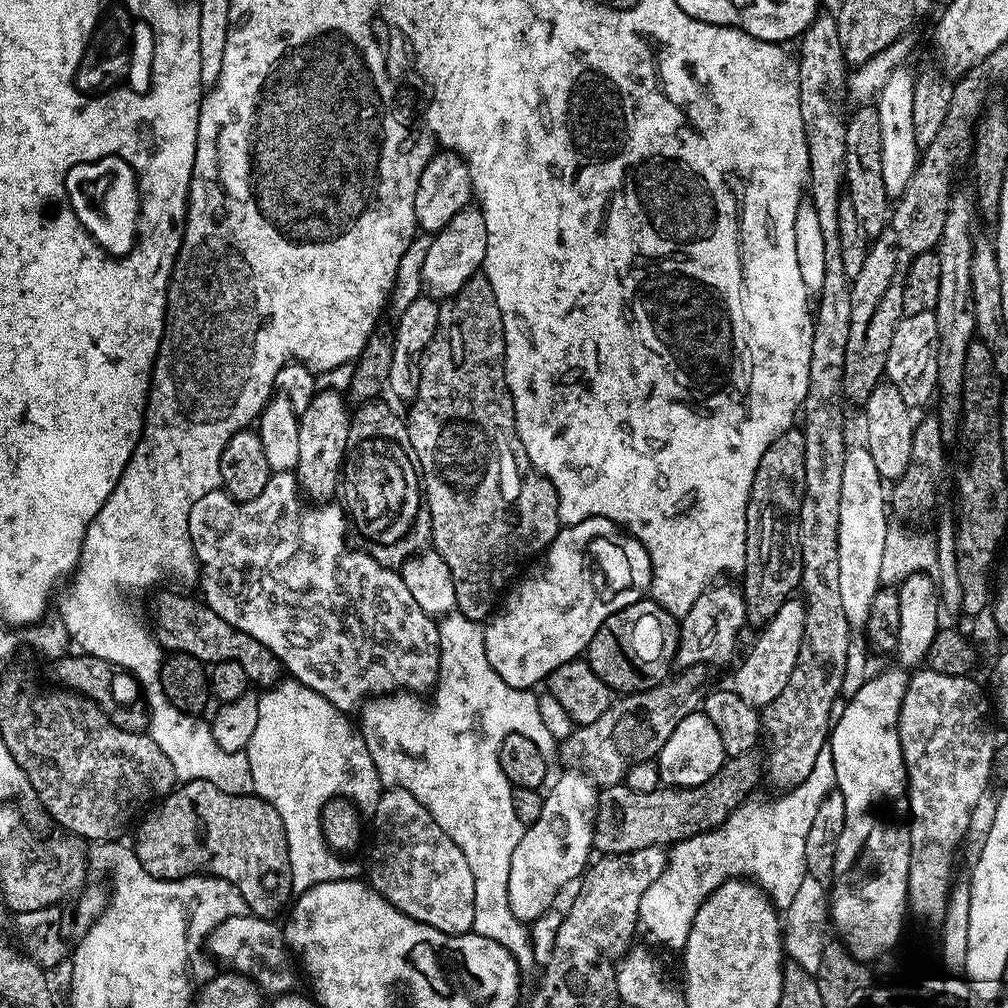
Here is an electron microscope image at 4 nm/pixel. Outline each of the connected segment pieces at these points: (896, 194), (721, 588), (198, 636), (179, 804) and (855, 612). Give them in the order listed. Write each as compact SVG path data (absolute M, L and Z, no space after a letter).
M901 66L886 78L886 86L882 86L879 96L874 101L878 110L878 122L882 122L882 179L886 182L889 197L899 198L910 186L910 178L914 178L914 170L922 155L922 149L914 138L914 88L916 76Z
M725 582L713 583L690 606L690 610L680 620L680 641L676 651L675 663L680 668L689 668L695 664L724 664L736 648L736 639L740 636L740 627L745 627L744 593L739 587L731 588Z
M164 592L157 598L154 635L161 648L169 653L185 652L201 660L205 666L217 664L219 660L236 660L246 670L249 681L256 683L257 680L264 684L262 686L273 686L282 680L280 659L265 644L218 618L212 608L200 602L195 604L184 596Z
M190 780L169 792L152 810L141 822L140 829L136 832L136 844L134 843L138 862L142 862L151 876L160 880L181 880L184 876L201 874L217 876L240 891L253 916L275 917L274 914L285 903L285 906L289 903L293 890L286 834L281 816L269 802L255 794L226 794L226 790L218 790L214 782Z
M849 447L842 462L842 492L838 502L838 591L846 622L853 630L863 629L870 616L870 602L874 602L874 594L882 586L879 574L890 525L888 516L886 484L880 479L874 458L870 458L867 447Z

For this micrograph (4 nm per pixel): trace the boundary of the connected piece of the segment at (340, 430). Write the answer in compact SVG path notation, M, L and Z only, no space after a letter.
M317 391L308 409L299 413L298 462L294 469L296 483L307 499L309 496L312 500L320 500L316 502L328 502L337 495L344 456L348 452L350 407L348 408L349 401L341 396L336 392Z

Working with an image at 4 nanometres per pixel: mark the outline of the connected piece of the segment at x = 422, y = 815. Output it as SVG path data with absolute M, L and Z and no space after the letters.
M388 788L382 792L376 813L370 817L370 824L372 824L372 865L367 865L366 876L372 887L383 894L393 904L397 912L405 912L407 916L422 922L426 926L434 926L434 930L442 930L455 936L472 931L472 923L474 922L474 874L470 874L470 865L466 862L466 854L462 854L462 850L458 850L458 846L445 834L442 826L438 826L438 822L434 822L434 818L426 810L426 806L422 806L422 802L418 798L414 798L414 794L410 794L410 790Z

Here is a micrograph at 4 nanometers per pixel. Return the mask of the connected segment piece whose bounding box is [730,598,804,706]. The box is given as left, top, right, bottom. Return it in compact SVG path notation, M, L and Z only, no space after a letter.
M790 598L770 618L767 624L759 629L760 637L752 644L744 664L736 668L736 677L730 682L730 688L747 704L763 706L770 703L786 687L786 682L794 670L794 662L798 662L798 650L802 646L804 633L804 605L799 599Z

